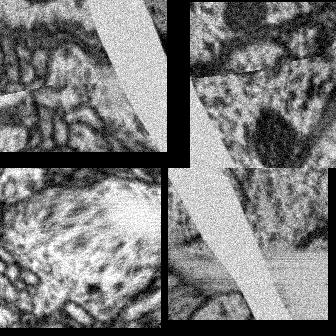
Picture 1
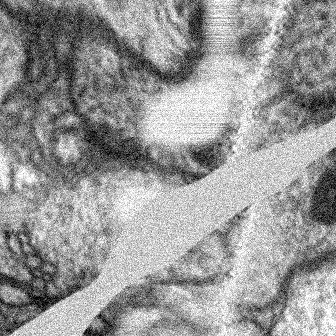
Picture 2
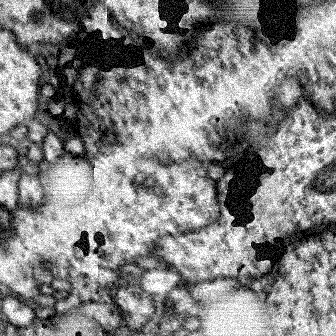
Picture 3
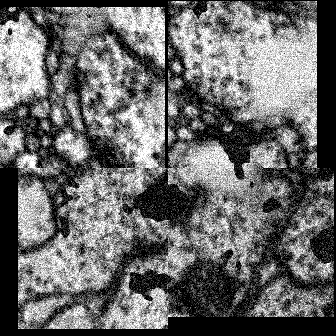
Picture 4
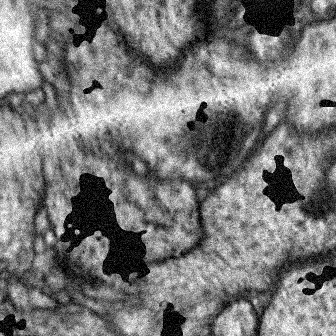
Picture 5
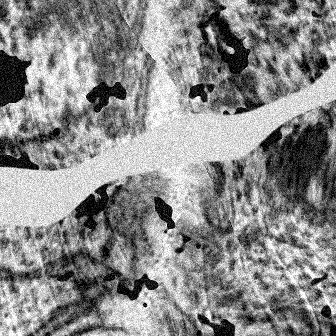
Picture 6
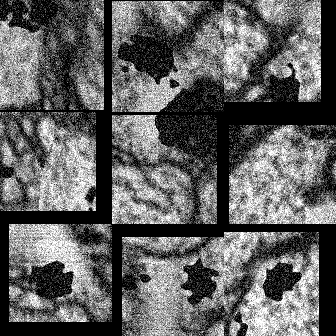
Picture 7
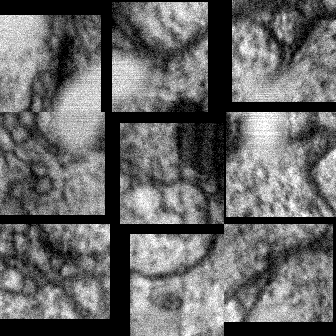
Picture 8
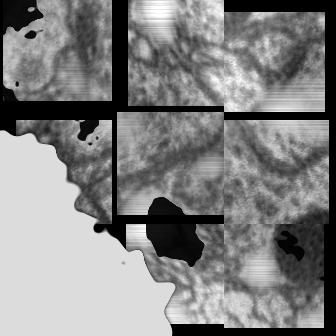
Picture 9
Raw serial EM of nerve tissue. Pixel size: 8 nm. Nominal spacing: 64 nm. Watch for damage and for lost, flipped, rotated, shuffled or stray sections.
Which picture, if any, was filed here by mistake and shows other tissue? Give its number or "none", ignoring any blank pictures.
6

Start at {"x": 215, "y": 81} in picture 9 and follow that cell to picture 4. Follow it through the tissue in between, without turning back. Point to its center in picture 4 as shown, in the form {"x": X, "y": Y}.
{"x": 269, "y": 155}

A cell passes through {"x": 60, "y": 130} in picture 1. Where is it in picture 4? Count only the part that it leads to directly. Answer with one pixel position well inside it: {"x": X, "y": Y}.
{"x": 57, "y": 118}

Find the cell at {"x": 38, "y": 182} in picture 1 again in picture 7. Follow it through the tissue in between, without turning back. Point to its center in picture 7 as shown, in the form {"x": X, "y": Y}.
{"x": 7, "y": 155}

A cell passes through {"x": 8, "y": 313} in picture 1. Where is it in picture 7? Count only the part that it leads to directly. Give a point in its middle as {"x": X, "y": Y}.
{"x": 13, "y": 291}

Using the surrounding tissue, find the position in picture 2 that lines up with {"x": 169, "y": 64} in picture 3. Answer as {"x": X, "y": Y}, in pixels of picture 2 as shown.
{"x": 165, "y": 80}

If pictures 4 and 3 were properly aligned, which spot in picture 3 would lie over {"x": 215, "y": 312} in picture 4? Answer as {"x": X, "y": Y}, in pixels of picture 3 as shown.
{"x": 231, "y": 140}

